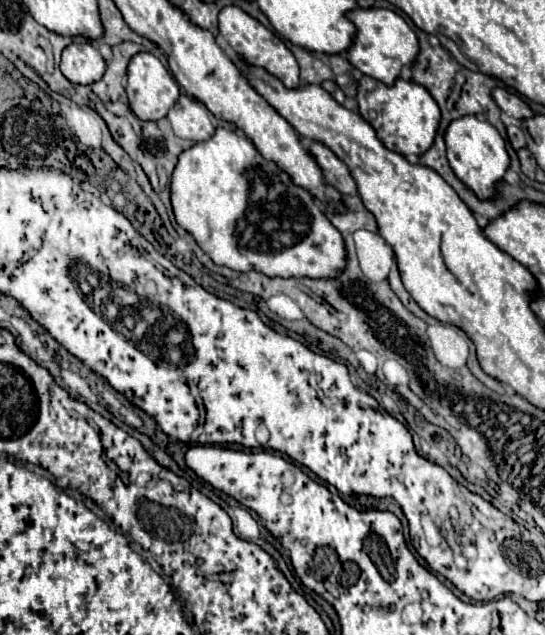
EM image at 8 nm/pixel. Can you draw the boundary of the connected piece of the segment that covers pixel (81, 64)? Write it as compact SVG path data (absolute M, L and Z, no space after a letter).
M72 42L62 52L60 70L72 84L92 84L102 78L106 62L90 42Z

